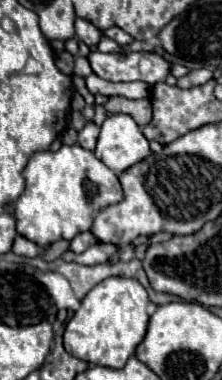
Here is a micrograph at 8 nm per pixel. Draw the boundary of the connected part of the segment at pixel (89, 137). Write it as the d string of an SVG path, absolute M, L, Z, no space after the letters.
M86 122L86 126L78 132L78 144L86 150L94 150L96 146L96 138L98 138L100 128L94 122Z

